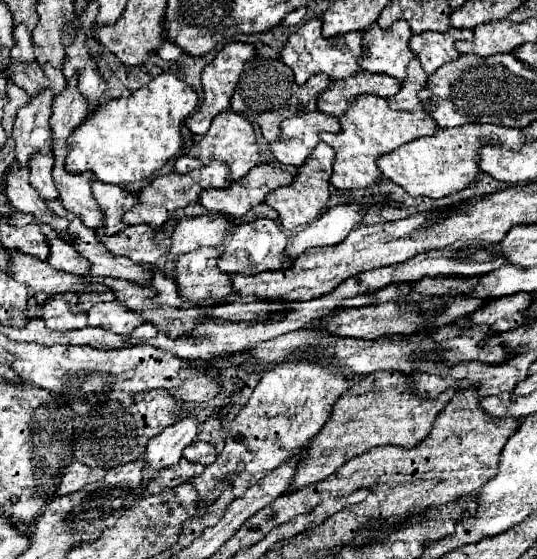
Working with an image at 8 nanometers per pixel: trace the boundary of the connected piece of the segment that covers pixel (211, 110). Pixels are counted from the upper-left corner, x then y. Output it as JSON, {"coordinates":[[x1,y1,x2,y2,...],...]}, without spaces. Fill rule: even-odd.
{"coordinates":[[228,42,218,54,216,58,202,70,202,88,204,88,204,100,202,100,202,106,198,108,198,112,194,116,190,116,186,120,186,128,192,132,192,134,204,134,206,128,210,126,212,118,226,110,226,106,230,106,230,94,234,92,234,86,244,70,244,64,254,58,254,46,252,44,244,44,244,42]]}

